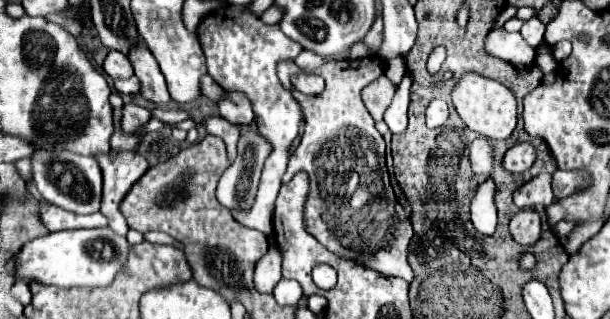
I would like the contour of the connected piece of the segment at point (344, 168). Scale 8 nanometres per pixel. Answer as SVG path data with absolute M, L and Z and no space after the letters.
M365 57L359 61L325 63L317 69L317 75L325 79L325 89L315 97L293 89L291 77L297 73L299 67L293 61L279 63L277 75L283 87L291 91L305 111L305 133L299 147L289 155L287 165L287 181L297 171L305 171L311 177L305 229L337 257L351 259L385 277L401 277L411 283L413 269L407 261L413 237L411 217L393 193L385 165L385 141L361 101L361 89L385 73L383 61Z

